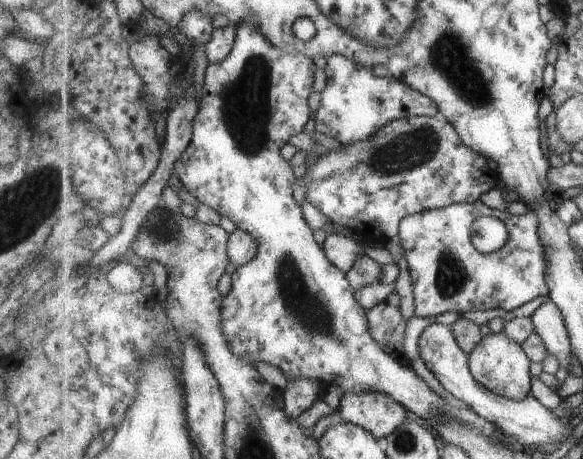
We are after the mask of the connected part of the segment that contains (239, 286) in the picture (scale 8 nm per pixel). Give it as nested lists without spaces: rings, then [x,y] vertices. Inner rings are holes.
[[[253,21],[241,23],[238,25],[237,31],[238,34],[235,47],[232,49],[231,54],[228,55],[228,58],[219,63],[209,63],[206,69],[204,85],[200,93],[199,111],[192,120],[191,140],[172,168],[172,172],[177,175],[177,178],[182,182],[182,185],[186,188],[188,193],[194,196],[199,202],[215,209],[222,217],[231,218],[240,229],[248,232],[259,244],[258,254],[248,264],[236,268],[233,272],[231,290],[224,297],[221,306],[223,331],[226,338],[228,338],[230,348],[238,356],[245,358],[253,365],[256,364],[256,362],[264,361],[277,366],[286,377],[286,380],[312,379],[316,381],[319,384],[320,396],[325,393],[328,388],[335,386],[338,386],[343,391],[343,397],[346,393],[382,393],[391,396],[396,402],[403,404],[408,410],[414,412],[420,418],[432,422],[432,424],[436,421],[452,417],[453,419],[470,423],[473,427],[476,427],[479,431],[482,431],[493,439],[503,440],[506,435],[502,430],[497,430],[497,426],[493,422],[480,416],[479,413],[473,411],[471,407],[455,407],[447,400],[444,400],[444,398],[430,388],[426,380],[416,371],[400,366],[400,364],[396,362],[396,359],[391,357],[380,344],[374,340],[369,328],[367,310],[361,304],[358,304],[355,291],[351,287],[349,276],[335,264],[332,264],[332,261],[327,257],[324,247],[316,242],[316,238],[314,238],[314,229],[312,230],[312,228],[308,226],[308,222],[304,220],[302,208],[300,208],[299,202],[294,196],[295,183],[298,180],[298,170],[290,166],[289,160],[284,160],[284,156],[280,154],[282,146],[288,143],[290,138],[294,135],[302,132],[304,126],[306,126],[306,122],[308,122],[310,116],[312,116],[312,108],[310,108],[308,98],[310,98],[312,92],[314,92],[314,74],[316,74],[316,70],[318,70],[316,62],[305,54],[287,53],[280,50],[280,48],[274,46],[264,36],[264,33],[261,32],[257,24]]]

